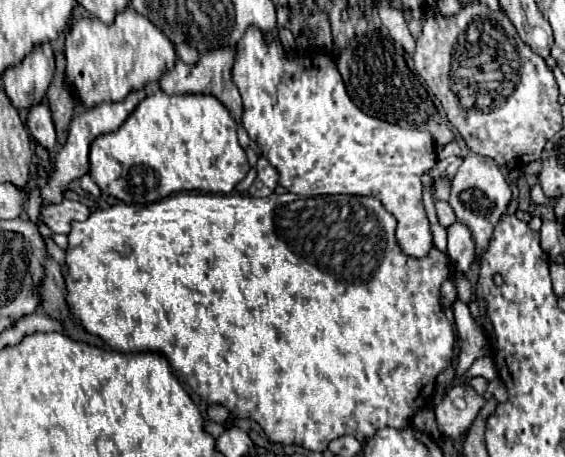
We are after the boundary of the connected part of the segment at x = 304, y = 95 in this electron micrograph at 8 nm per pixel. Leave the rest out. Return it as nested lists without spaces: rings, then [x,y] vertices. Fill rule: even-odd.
[[[249,26],[237,44],[237,50],[233,82],[237,84],[243,98],[243,126],[251,138],[251,148],[277,168],[279,184],[299,196],[353,194],[381,200],[383,206],[397,218],[397,242],[401,250],[407,256],[425,258],[425,254],[429,254],[433,248],[433,234],[427,212],[423,208],[419,176],[437,162],[433,136],[425,130],[407,130],[363,114],[347,96],[345,84],[335,66],[335,58],[329,54],[307,52],[305,56],[291,60],[277,42],[265,44],[257,26]]]

